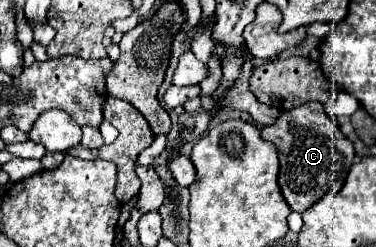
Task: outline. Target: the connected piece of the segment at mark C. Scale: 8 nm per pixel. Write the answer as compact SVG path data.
M307 102L303 106L297 106L293 110L283 110L277 120L271 126L261 128L261 138L269 140L277 146L279 150L279 188L293 212L305 212L309 210L315 202L319 202L329 190L341 190L343 182L347 178L347 172L353 164L355 150L353 144L343 136L343 132L337 128L333 118L329 116L327 108L321 102Z

